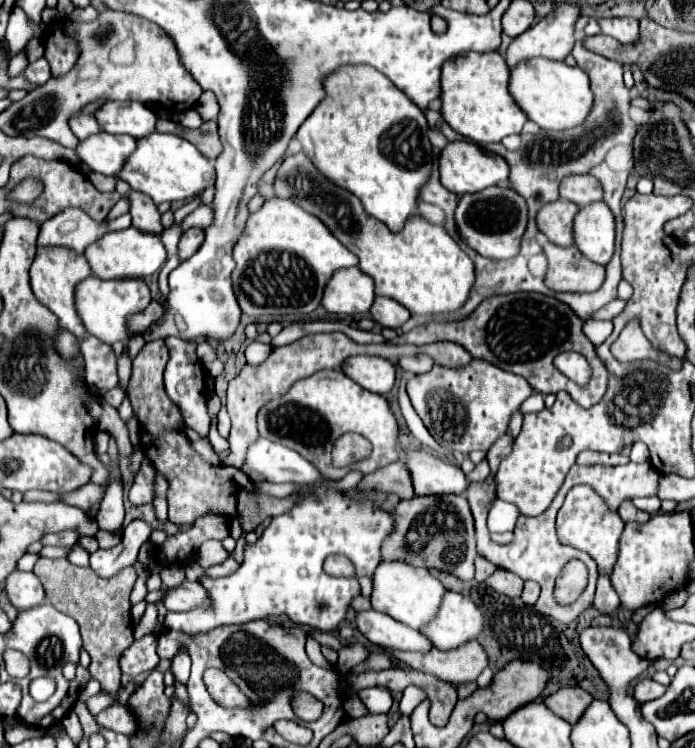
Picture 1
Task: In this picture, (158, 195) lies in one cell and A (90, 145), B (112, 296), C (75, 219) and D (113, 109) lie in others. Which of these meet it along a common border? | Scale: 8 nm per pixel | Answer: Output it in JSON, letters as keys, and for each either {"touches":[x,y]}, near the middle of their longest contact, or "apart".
{"A":{"touches":[127,157]},"B":"apart","C":"apart","D":{"touches":[146,136]}}

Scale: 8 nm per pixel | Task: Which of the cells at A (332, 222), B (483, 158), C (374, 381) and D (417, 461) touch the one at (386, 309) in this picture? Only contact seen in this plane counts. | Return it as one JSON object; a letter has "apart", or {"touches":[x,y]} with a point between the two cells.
{"A":{"touches":[395,300]},"B":"apart","C":"apart","D":"apart"}

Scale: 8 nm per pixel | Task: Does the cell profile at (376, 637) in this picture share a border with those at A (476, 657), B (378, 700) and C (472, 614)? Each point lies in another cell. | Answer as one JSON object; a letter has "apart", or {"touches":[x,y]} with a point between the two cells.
{"A":{"touches":[407,650]},"B":"apart","C":{"touches":[426,637]}}

